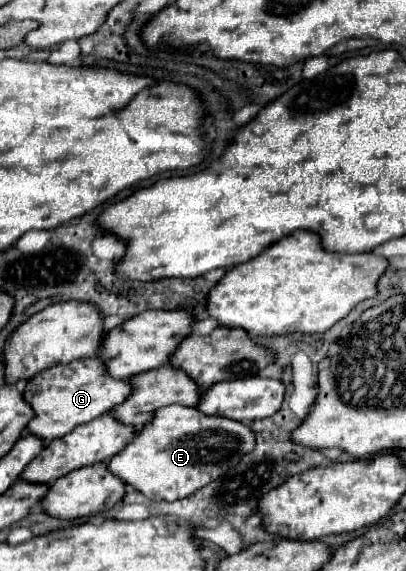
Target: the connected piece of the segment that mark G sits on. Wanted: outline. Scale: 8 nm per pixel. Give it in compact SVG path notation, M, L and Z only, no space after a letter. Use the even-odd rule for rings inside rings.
M81 358L63 366L41 370L33 378L29 378L23 398L35 410L35 416L25 430L47 444L71 432L75 426L107 414L107 410L111 410L115 402L123 402L123 398L127 398L127 382L103 378L103 374L99 374L99 362L95 362L95 358Z

